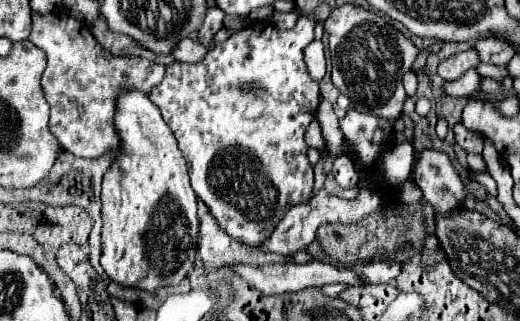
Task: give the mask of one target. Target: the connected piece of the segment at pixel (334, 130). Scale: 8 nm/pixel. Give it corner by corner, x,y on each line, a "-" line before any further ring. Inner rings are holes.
326,99
320,101
320,107
318,107
318,113
316,113
316,119
318,119
320,127
322,127
322,135
324,135
326,141
330,143
330,145
328,145
328,149
332,151
330,157
332,157
332,159
340,157
340,155
342,155
340,145
342,145
344,135
342,135
340,121
338,121
338,117
336,117
336,113
334,113
330,101
326,101

